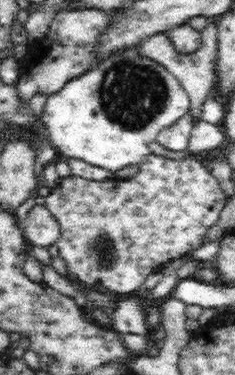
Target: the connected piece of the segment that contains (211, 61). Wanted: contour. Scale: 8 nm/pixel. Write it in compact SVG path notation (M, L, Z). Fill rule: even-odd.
M208 19L204 35L202 37L201 46L193 53L179 53L175 50L171 39L166 33L159 33L149 38L143 39L137 44L136 53L139 56L153 59L157 64L166 68L173 73L177 80L181 83L181 87L186 91L190 98L190 110L193 117L199 118L201 105L209 96L209 92L214 88L215 82L215 66L217 66L217 25Z

